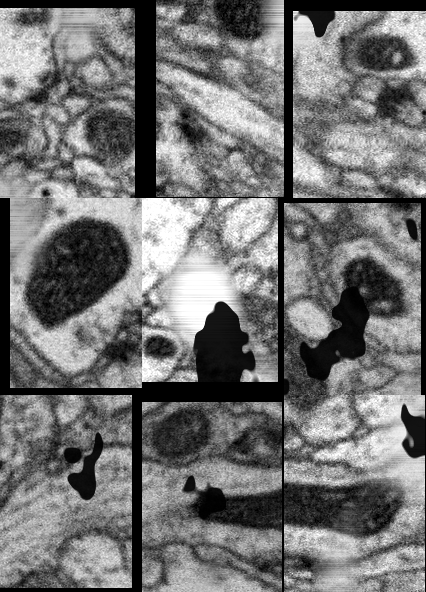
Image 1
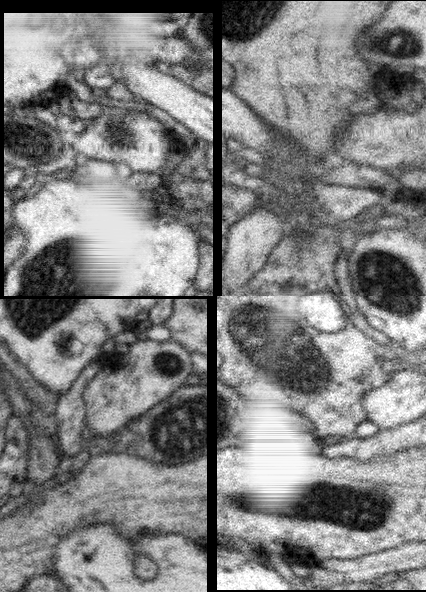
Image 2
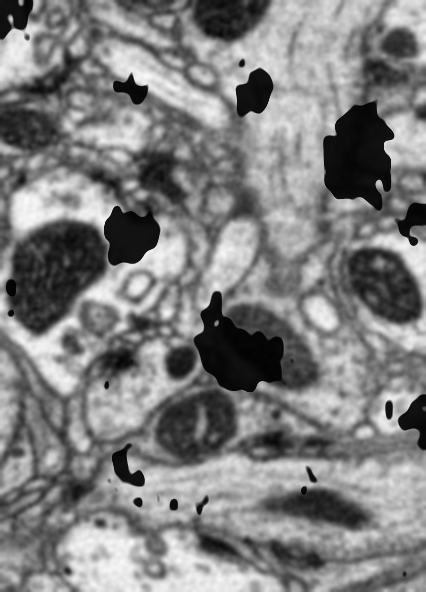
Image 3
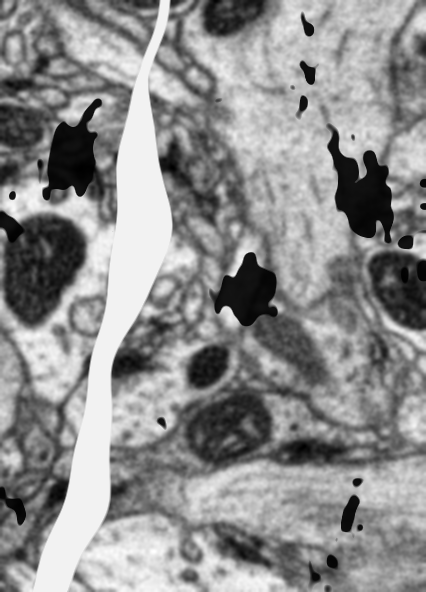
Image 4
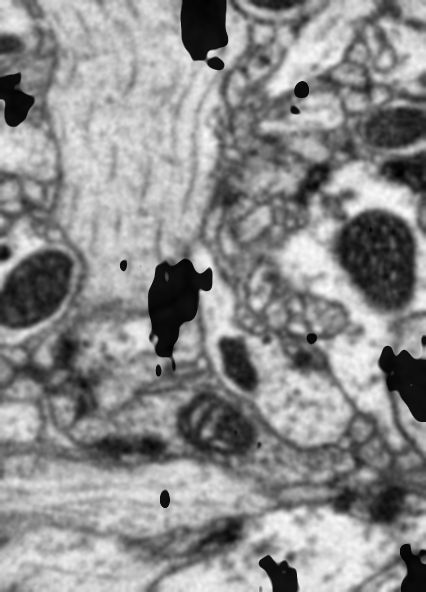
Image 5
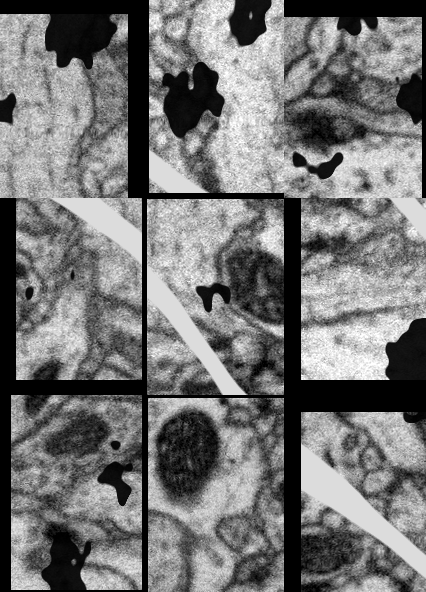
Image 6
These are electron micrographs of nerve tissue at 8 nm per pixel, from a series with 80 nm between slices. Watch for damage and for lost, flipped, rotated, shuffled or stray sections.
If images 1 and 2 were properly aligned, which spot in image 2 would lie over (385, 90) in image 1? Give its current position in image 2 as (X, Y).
(385, 80)

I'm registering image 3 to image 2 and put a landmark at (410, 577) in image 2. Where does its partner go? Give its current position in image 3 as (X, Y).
(406, 580)

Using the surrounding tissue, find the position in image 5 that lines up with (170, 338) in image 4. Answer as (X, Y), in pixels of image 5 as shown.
(273, 335)

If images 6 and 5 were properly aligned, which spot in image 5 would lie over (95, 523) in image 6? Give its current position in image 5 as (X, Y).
(196, 523)

